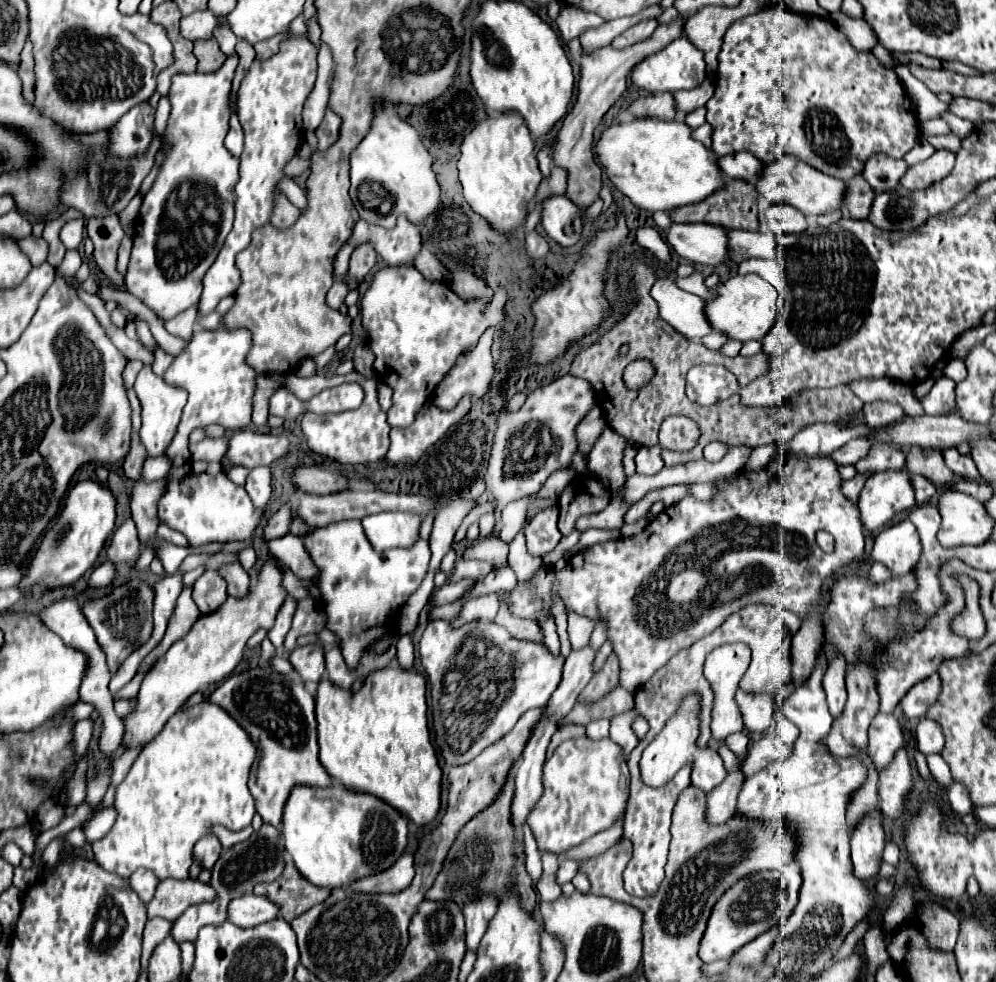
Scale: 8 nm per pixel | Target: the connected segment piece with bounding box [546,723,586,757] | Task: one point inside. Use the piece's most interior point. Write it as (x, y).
(569, 731)

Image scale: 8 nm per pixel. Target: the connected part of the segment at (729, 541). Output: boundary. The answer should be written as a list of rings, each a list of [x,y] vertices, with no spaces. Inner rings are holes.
[[[790,453],[772,459],[762,469],[744,467],[734,475],[720,477],[714,485],[716,495],[712,501],[684,497],[652,519],[640,535],[588,547],[576,553],[560,573],[542,567],[534,577],[534,589],[518,585],[516,591],[512,591],[508,599],[510,611],[518,617],[538,621],[542,617],[540,599],[546,601],[546,609],[550,611],[550,595],[556,591],[566,609],[590,617],[596,623],[604,621],[612,649],[618,655],[619,683],[632,693],[680,649],[712,633],[728,615],[750,603],[770,603],[774,607],[782,603],[784,609],[790,609],[800,619],[812,615],[818,607],[824,613],[826,603],[820,599],[820,585],[824,577],[838,573],[838,569],[844,569],[852,561],[864,559],[860,511],[856,511],[856,503],[840,491],[842,477],[832,457]],[[818,529],[834,535],[834,553],[824,553],[816,545]],[[670,605],[684,613],[684,625],[670,625]]]

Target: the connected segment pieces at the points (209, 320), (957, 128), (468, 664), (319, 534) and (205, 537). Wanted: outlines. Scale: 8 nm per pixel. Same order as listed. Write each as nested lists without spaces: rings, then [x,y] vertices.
[[[217,312],[198,318],[199,324],[208,330],[216,330],[220,328],[222,326],[221,320],[222,315]]]
[[[948,109],[940,115],[940,119],[944,119],[944,121],[950,125],[950,131],[952,131],[956,137],[960,137],[960,139],[968,137],[968,135],[972,133],[972,129],[974,129],[974,125],[972,125],[970,121],[964,121],[964,119],[960,119],[960,117],[950,115]]]
[[[430,621],[420,639],[422,665],[432,683],[432,721],[434,739],[446,765],[464,765],[480,755],[482,749],[496,743],[506,735],[520,715],[528,709],[540,709],[560,683],[562,657],[552,657],[544,643],[528,643],[508,637],[508,631],[494,623],[468,623],[462,629],[454,629],[446,621]]]
[[[294,517],[290,531],[294,535],[310,531],[310,535],[304,539],[304,547],[308,549],[312,561],[322,569],[316,583],[322,591],[322,609],[328,615],[326,627],[340,637],[342,655],[348,667],[356,667],[362,651],[374,639],[386,633],[384,627],[392,623],[392,615],[422,583],[430,563],[428,541],[420,539],[410,549],[390,549],[384,553],[376,553],[370,547],[360,521],[356,519],[320,529],[310,527]]]
[[[194,459],[168,471],[166,487],[158,499],[157,508],[159,519],[170,529],[184,533],[192,547],[200,547],[212,541],[226,543],[236,539],[250,539],[264,513],[262,509],[254,509],[246,489],[232,483],[220,463]]]

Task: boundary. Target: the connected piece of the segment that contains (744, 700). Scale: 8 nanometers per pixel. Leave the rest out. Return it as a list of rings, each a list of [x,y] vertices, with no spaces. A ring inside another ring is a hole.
[[[738,689],[736,703],[750,733],[764,735],[774,731],[774,699],[770,695],[748,695]]]

